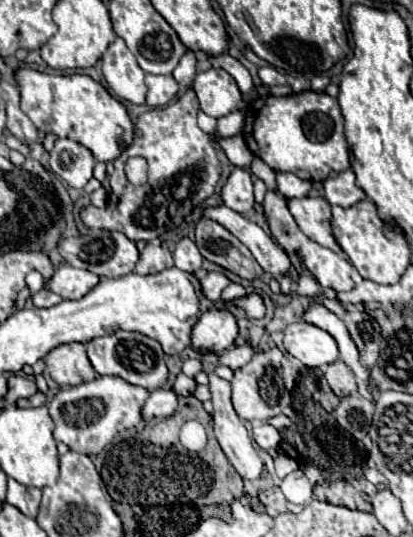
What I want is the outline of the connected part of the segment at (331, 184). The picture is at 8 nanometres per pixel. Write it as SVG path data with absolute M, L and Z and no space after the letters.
M344 170L336 178L328 178L324 182L324 192L326 192L326 200L330 204L342 206L342 208L354 206L356 202L366 198L364 190L356 186L356 178L354 178L352 170Z

